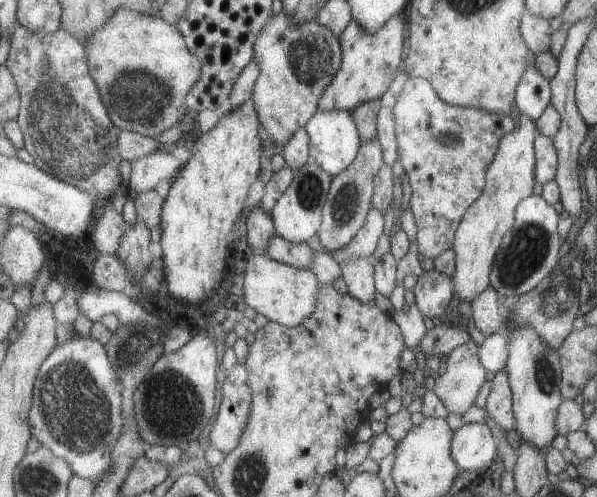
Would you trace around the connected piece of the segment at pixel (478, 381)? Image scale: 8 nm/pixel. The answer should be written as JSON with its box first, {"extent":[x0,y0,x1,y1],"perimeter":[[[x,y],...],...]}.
{"extent":[433,341,487,416],"perimeter":[[[469,341],[458,346],[447,356],[446,371],[435,380],[433,391],[443,402],[448,412],[454,412],[463,416],[471,406],[475,404],[479,390],[487,382],[487,369],[480,359],[480,346],[475,342]]]}

